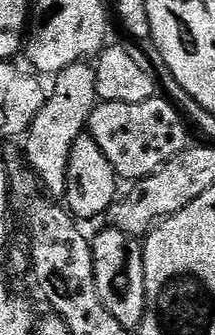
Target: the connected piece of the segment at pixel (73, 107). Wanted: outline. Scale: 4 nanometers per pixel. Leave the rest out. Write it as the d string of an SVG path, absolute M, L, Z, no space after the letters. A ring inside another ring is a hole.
M88 62L76 63L63 69L52 80L53 91L45 96L43 109L24 136L27 167L37 175L42 188L50 196L61 197L67 185L67 161L71 157L71 145L86 134L91 113L97 108L97 73Z

